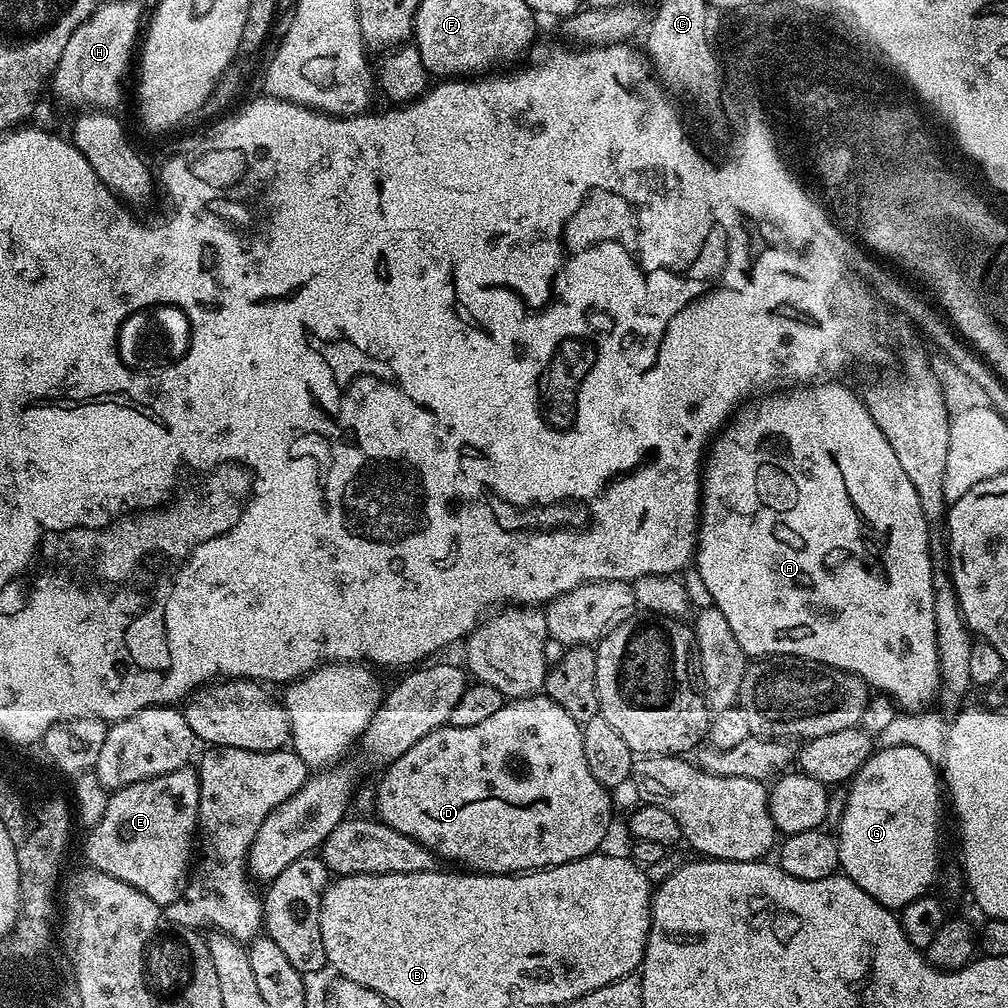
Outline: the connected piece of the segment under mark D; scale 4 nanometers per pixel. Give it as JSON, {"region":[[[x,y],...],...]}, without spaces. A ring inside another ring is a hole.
{"region":[[[543,694],[535,696],[522,696],[509,699],[497,710],[491,718],[477,722],[475,726],[454,726],[445,724],[438,730],[430,730],[426,738],[418,738],[402,758],[387,765],[383,769],[384,777],[376,788],[375,815],[386,826],[414,838],[422,846],[426,846],[432,855],[441,861],[453,860],[453,865],[473,872],[486,872],[489,876],[511,876],[513,872],[530,872],[541,868],[553,868],[559,864],[569,864],[593,855],[596,848],[608,836],[608,827],[612,824],[612,795],[602,782],[594,778],[587,766],[585,747],[583,746],[583,727],[558,702]]]}

